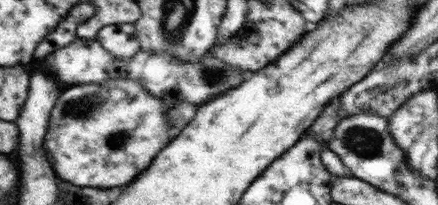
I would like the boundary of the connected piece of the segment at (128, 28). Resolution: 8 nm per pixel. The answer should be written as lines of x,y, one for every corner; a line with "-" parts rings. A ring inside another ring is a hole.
134,23
105,26
98,31
95,39
116,58
132,58
140,50

